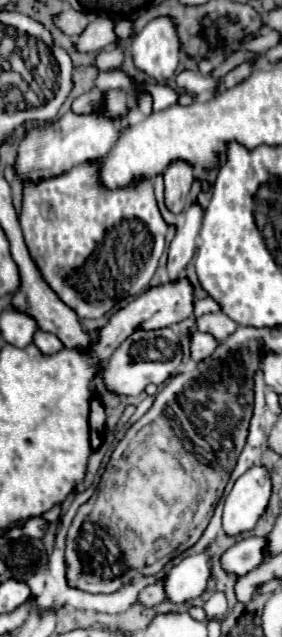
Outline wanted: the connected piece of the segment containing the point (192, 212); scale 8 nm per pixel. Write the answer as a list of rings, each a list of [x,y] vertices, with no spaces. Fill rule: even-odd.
[[[198,201],[192,203],[184,211],[184,225],[176,231],[176,237],[172,239],[170,251],[168,251],[168,273],[170,273],[170,279],[178,279],[178,273],[194,257],[196,239],[198,239],[198,233],[200,233],[202,217],[204,217],[204,211],[202,211]]]

